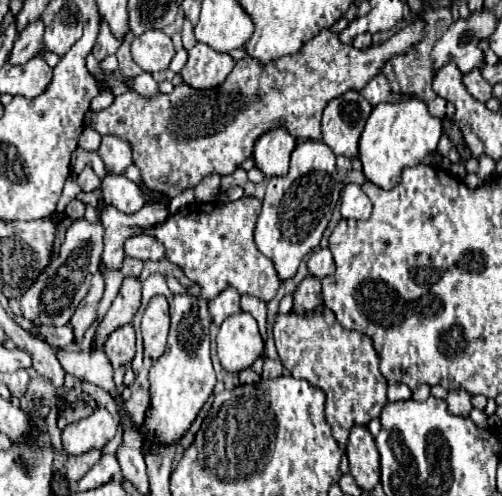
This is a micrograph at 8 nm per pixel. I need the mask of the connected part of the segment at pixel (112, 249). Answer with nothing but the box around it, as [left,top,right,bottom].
[100,204,168,268]

